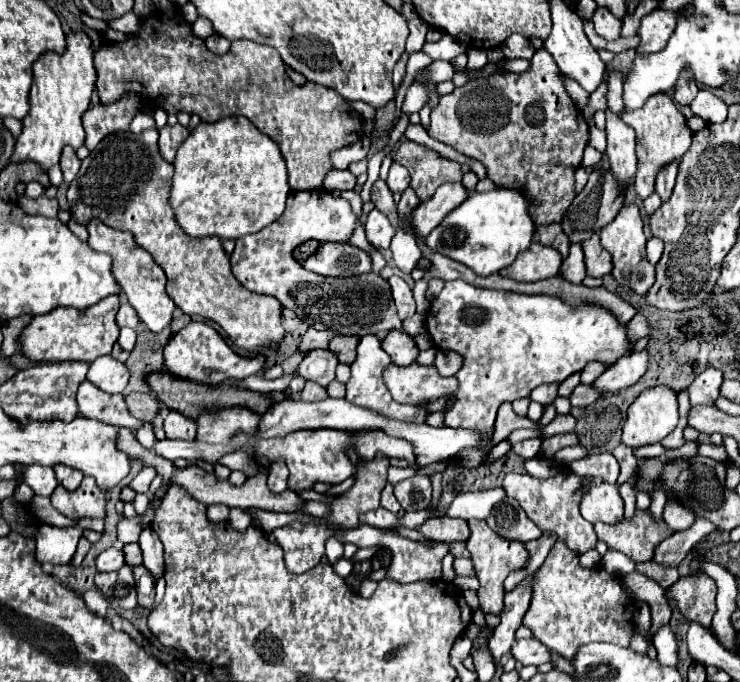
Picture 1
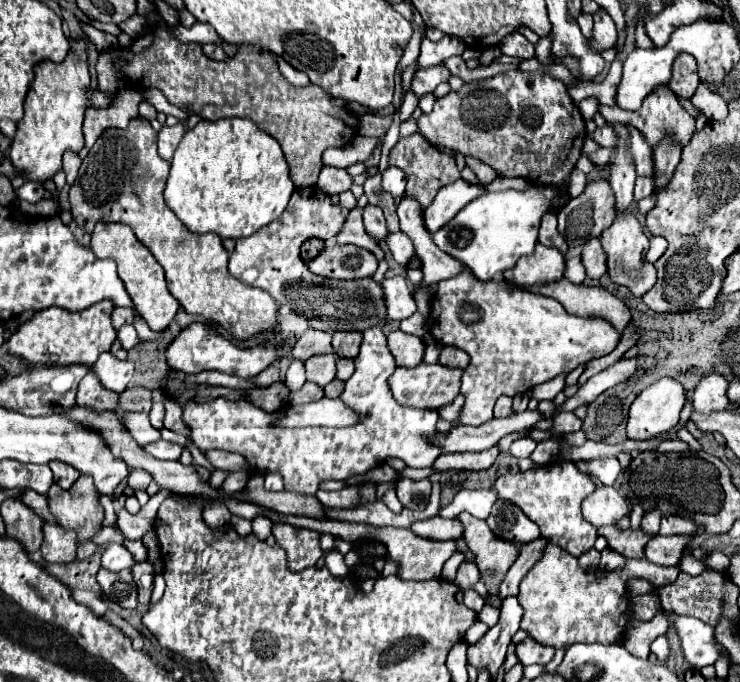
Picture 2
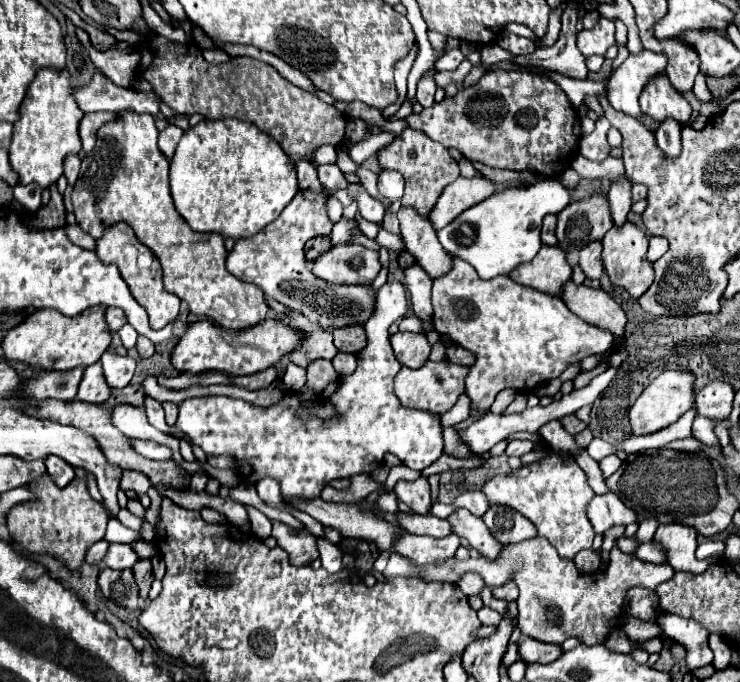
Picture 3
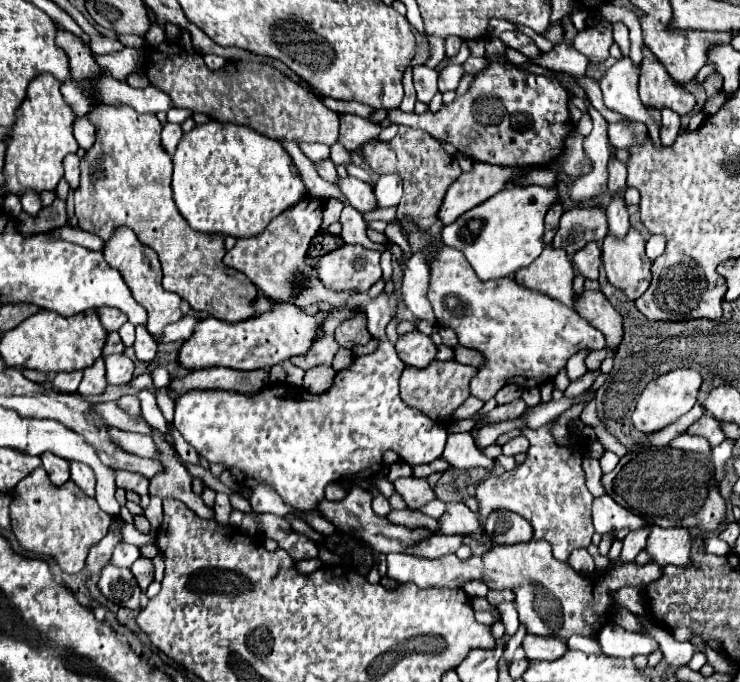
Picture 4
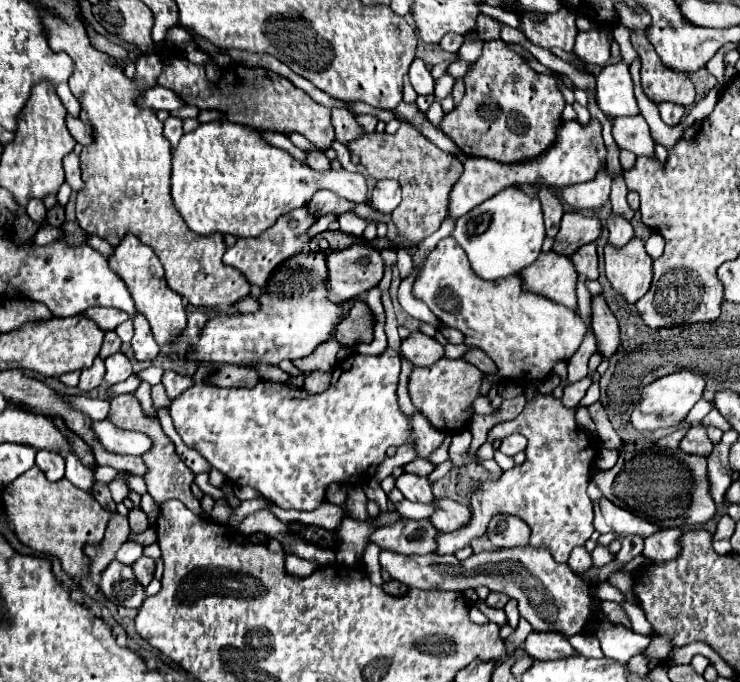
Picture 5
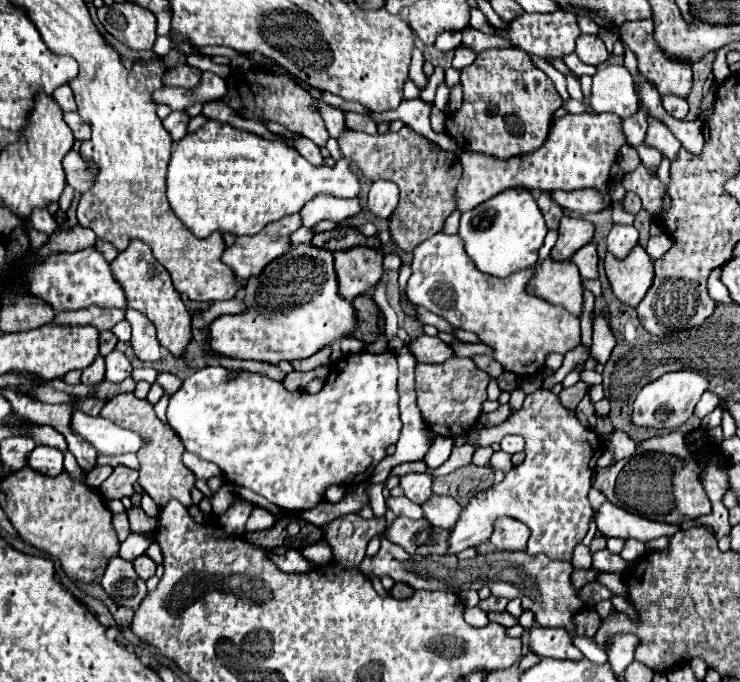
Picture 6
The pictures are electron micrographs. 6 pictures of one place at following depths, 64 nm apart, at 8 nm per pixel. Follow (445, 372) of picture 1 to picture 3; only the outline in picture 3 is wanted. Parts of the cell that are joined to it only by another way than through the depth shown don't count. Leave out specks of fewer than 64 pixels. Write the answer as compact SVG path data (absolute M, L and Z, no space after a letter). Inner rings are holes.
M446 344L446 360L454 362L454 364L462 364L462 366L472 366L474 364L472 352L460 348L458 344Z

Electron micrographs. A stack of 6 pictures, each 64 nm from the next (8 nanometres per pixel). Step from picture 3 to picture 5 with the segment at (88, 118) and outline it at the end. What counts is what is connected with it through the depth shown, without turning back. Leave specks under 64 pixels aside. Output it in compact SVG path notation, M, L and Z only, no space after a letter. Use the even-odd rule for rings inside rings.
M68 116L66 122L68 122L68 130L70 130L72 138L74 138L78 144L86 146L86 144L92 142L92 126L88 126L88 124L84 124L80 118L72 118L72 116Z

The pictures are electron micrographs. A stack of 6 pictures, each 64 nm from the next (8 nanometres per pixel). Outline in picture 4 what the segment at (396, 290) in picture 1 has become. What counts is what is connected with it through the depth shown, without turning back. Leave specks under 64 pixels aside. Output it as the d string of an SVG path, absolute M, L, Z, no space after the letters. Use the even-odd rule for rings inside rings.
M398 292L378 294L370 298L367 293L357 293L348 308L361 306L366 310L367 328L372 337L378 337L380 344L372 354L354 358L348 370L336 374L334 384L324 394L308 394L304 388L290 384L272 384L254 396L226 392L226 390L190 390L176 400L174 428L190 442L200 456L208 462L224 464L226 470L238 480L238 484L256 488L258 484L272 484L282 500L304 512L312 512L316 500L324 498L324 488L330 482L352 482L356 478L374 478L382 470L382 454L394 450L402 462L410 466L430 464L442 456L446 436L444 425L428 420L420 410L406 406L398 396L398 378L404 370L404 362L398 358L394 344L390 344L385 329L394 318L400 302Z

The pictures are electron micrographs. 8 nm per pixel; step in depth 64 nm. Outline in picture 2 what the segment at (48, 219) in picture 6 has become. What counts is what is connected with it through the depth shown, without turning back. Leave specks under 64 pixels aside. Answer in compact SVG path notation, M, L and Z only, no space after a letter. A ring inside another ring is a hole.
M26 182L16 190L16 196L26 202L38 202L44 196L44 186L40 182Z

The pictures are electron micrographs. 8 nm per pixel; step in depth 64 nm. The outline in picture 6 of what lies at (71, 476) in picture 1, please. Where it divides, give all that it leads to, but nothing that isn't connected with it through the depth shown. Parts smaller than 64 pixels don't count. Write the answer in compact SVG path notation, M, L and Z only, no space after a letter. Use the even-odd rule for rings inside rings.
M38 446L28 456L28 466L32 466L34 470L38 470L46 476L58 476L64 470L62 462L64 462L64 454L52 446Z

